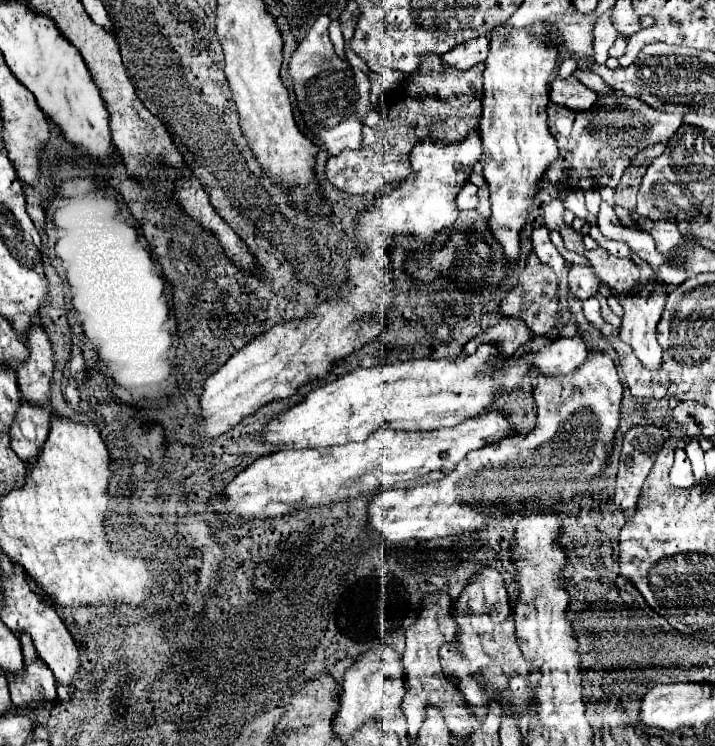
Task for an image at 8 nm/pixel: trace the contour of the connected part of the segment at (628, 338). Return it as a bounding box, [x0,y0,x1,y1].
[620,278,668,370]

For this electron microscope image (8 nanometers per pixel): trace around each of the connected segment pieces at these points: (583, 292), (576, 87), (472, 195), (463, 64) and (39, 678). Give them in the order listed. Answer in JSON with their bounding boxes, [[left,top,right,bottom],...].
[[568,264,600,300],[550,76,598,112],[458,184,478,210],[442,36,490,70],[8,634,56,708]]

